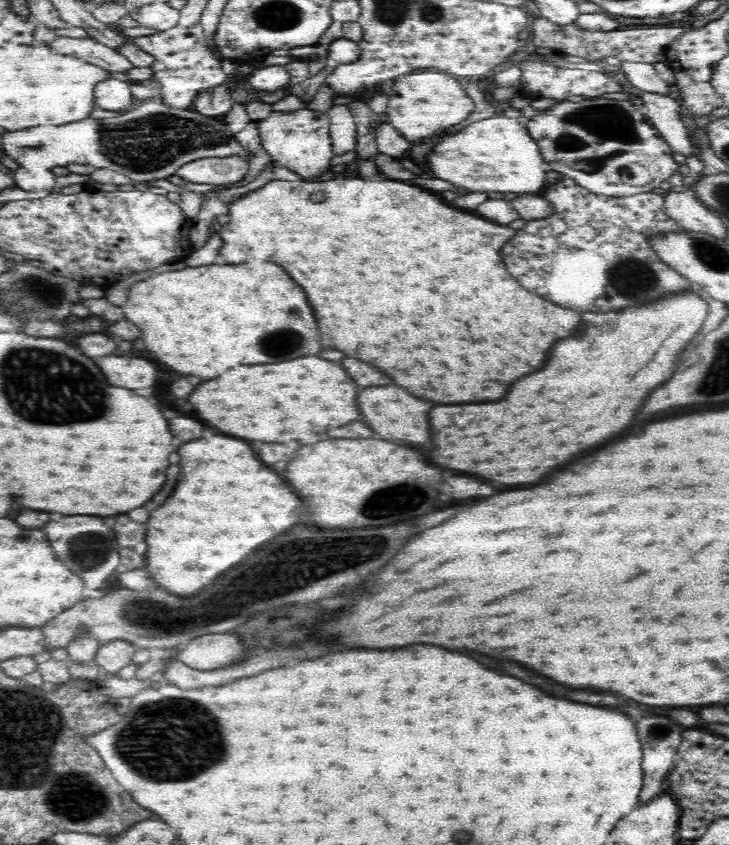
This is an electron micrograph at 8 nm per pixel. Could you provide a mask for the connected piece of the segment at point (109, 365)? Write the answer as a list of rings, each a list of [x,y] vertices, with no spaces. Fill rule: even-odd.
[[[114,354],[100,358],[98,368],[104,372],[104,376],[112,386],[122,386],[128,390],[152,386],[158,374],[148,360],[114,356]]]

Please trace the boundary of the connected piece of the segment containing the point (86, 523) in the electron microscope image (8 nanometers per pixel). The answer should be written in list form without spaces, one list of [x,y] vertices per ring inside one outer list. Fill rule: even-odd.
[[[64,516],[60,520],[52,520],[46,524],[46,538],[56,554],[56,558],[84,581],[85,588],[100,589],[108,576],[117,571],[120,564],[120,546],[112,528],[104,524],[102,518],[96,516]]]

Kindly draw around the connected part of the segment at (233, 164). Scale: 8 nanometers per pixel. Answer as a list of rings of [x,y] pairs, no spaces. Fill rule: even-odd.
[[[238,155],[201,158],[180,167],[175,175],[187,182],[234,186],[244,180],[249,166],[248,159]]]

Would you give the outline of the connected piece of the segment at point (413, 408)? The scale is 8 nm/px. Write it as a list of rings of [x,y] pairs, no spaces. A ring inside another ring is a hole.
[[[380,386],[380,388],[366,388],[358,394],[358,408],[362,412],[362,422],[368,424],[382,440],[398,442],[398,444],[426,444],[430,442],[428,432],[428,412],[434,404],[424,402],[408,394],[404,388],[398,386]]]

